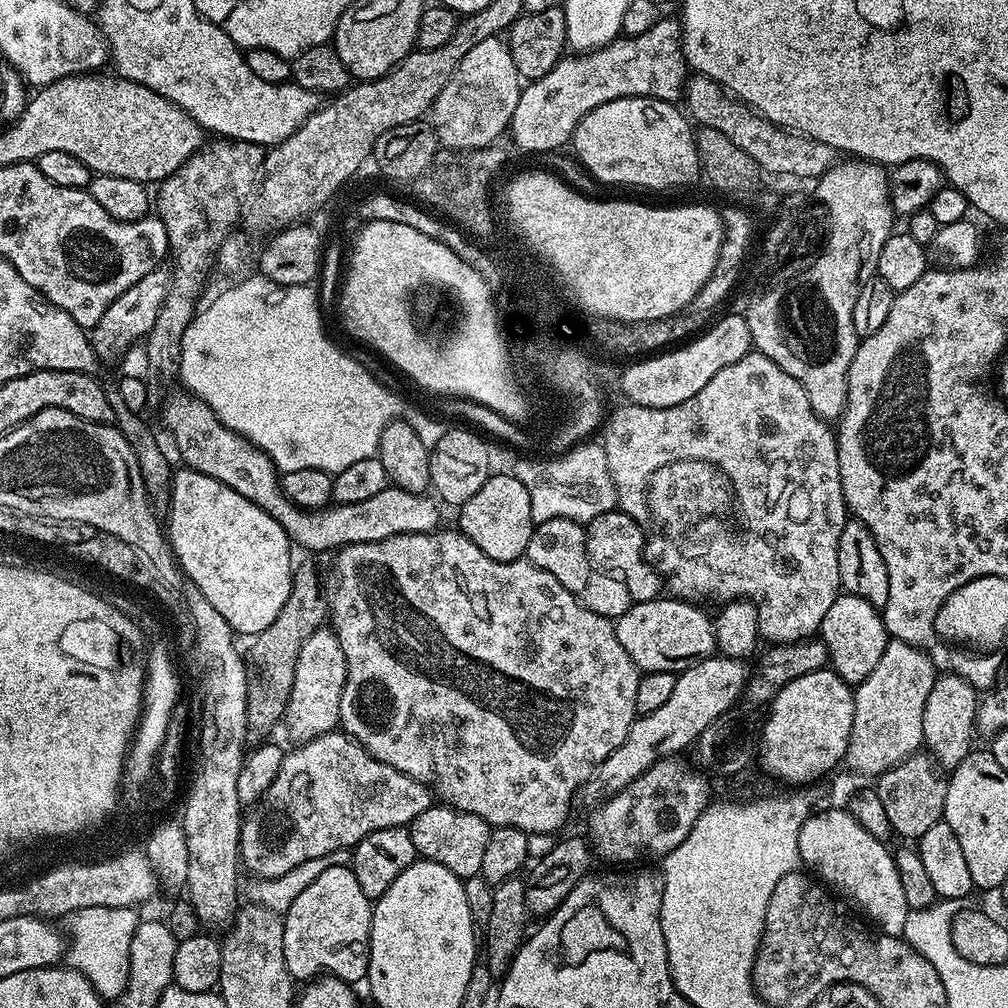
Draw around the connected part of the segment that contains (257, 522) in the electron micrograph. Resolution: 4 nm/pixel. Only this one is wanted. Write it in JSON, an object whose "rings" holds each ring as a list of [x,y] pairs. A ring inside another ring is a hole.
{"rings":[[[186,467],[173,475],[166,515],[166,535],[181,573],[206,594],[206,602],[230,622],[233,633],[245,632],[248,638],[253,638],[266,630],[286,605],[291,592],[294,548],[284,527],[266,510],[242,498],[238,490],[230,490],[230,486]]]}

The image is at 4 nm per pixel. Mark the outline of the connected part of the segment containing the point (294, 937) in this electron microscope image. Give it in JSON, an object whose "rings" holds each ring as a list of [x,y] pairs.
{"rings":[[[329,866],[294,898],[294,902],[283,913],[284,933],[282,934],[282,954],[286,958],[286,966],[293,981],[307,982],[317,976],[337,976],[349,982],[363,981],[368,975],[368,951],[370,950],[370,930],[372,929],[373,901],[362,894],[362,886],[358,886],[358,878],[351,867]]]}

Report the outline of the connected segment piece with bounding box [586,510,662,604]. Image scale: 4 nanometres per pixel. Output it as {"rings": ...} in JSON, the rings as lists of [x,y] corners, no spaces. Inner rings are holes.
{"rings":[[[619,510],[604,513],[594,518],[592,523],[587,525],[586,531],[592,564],[599,572],[613,576],[616,580],[623,580],[626,590],[630,590],[633,602],[650,602],[661,595],[662,577],[644,556],[644,532],[638,526],[638,522],[630,518],[630,514]]]}

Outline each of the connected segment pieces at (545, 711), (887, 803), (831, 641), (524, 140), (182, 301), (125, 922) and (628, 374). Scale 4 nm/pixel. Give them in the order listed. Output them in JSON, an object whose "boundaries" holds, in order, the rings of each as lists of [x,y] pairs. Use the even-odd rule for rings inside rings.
{"boundaries":[[[[459,530],[444,531],[391,536],[385,540],[366,542],[365,544],[345,544],[335,553],[336,593],[331,593],[330,596],[330,627],[336,633],[338,642],[342,646],[342,654],[346,654],[346,666],[348,667],[346,686],[342,690],[339,727],[352,739],[358,741],[374,758],[378,758],[378,762],[386,762],[386,766],[394,766],[394,770],[402,770],[402,774],[422,782],[427,788],[432,789],[439,799],[440,796],[444,799],[441,801],[447,807],[457,808],[459,812],[478,814],[478,818],[482,818],[490,826],[497,828],[517,828],[529,834],[559,833],[559,828],[568,820],[572,799],[574,801],[577,799],[585,782],[596,773],[597,766],[606,758],[610,758],[610,754],[614,754],[614,750],[618,750],[618,746],[622,746],[622,742],[626,742],[626,734],[630,734],[632,723],[638,718],[636,703],[638,702],[638,682],[642,673],[630,658],[630,654],[626,654],[626,650],[622,650],[622,642],[618,642],[615,623],[609,617],[594,614],[594,610],[582,606],[578,602],[578,598],[574,598],[574,594],[570,594],[570,590],[566,590],[566,586],[562,586],[562,582],[558,582],[558,578],[554,578],[554,574],[546,574],[546,570],[529,564],[524,558],[510,562],[498,562],[494,558],[482,554],[482,550],[478,550],[478,546],[474,546],[474,542],[470,542],[470,538],[466,538],[463,532]]],[[[919,750],[898,762],[894,767],[886,769],[875,781],[874,789],[882,800],[883,809],[889,819],[891,831],[897,836],[905,836],[905,841],[919,841],[930,826],[944,819],[944,803],[948,781],[942,775],[941,769],[927,751]]],[[[847,594],[837,596],[830,610],[826,610],[818,636],[824,641],[828,651],[828,664],[832,671],[853,686],[861,684],[874,670],[890,641],[881,609],[870,606],[870,602],[866,602],[864,598]]],[[[661,18],[646,34],[621,35],[593,52],[565,55],[542,78],[527,81],[520,89],[510,137],[524,152],[552,152],[569,143],[572,131],[590,110],[618,98],[653,96],[679,101],[686,81],[684,47],[680,45],[679,19]]],[[[216,138],[205,143],[182,166],[178,166],[165,180],[159,181],[160,193],[154,196],[154,212],[166,226],[172,285],[158,318],[154,320],[146,343],[145,407],[151,411],[161,409],[171,391],[170,386],[179,379],[182,334],[195,316],[196,304],[204,278],[208,274],[208,259],[219,253],[225,240],[229,239],[235,224],[241,223],[244,209],[258,183],[264,166],[265,149],[259,144],[245,140]]],[[[90,906],[86,910],[73,912],[67,921],[66,932],[70,937],[66,944],[67,967],[82,973],[105,1001],[117,1000],[128,986],[130,942],[141,922],[141,917],[136,914],[136,908]]],[[[747,315],[722,316],[695,338],[671,350],[664,350],[629,363],[632,365],[620,376],[623,399],[629,404],[647,408],[678,406],[686,402],[686,398],[694,398],[694,394],[698,394],[698,390],[702,390],[702,386],[706,386],[706,382],[710,382],[710,378],[718,374],[718,370],[726,370],[726,366],[733,365],[746,353],[753,351]]]]}

